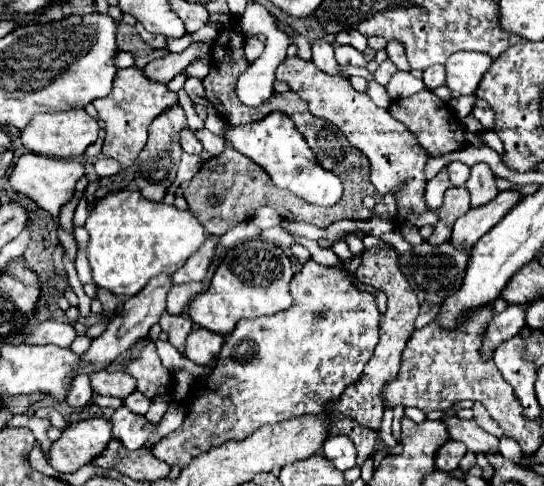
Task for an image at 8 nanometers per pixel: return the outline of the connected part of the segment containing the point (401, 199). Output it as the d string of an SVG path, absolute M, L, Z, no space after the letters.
M298 56L286 58L278 66L276 78L288 82L290 90L298 92L298 96L308 102L308 108L314 116L334 122L346 136L346 140L370 158L370 180L378 194L386 196L394 192L398 204L396 220L400 220L400 224L416 226L418 216L428 210L424 202L424 190L428 184L426 162L430 158L424 146L418 144L416 136L412 136L412 132L408 132L408 128L400 124L400 120L392 118L388 110L378 108L366 92L354 90L346 78L328 76L326 72L320 72L312 62L304 62Z

